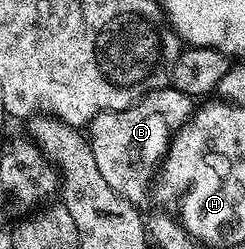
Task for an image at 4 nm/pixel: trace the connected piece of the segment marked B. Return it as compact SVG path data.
M174 88L151 90L143 95L139 101L134 102L124 110L103 110L89 123L89 141L93 148L93 160L97 160L97 169L101 171L101 177L107 181L109 188L121 196L132 200L139 200L143 189L150 187L153 175L157 167L162 163L167 147L171 145L171 139L176 130L191 117L193 113L193 99L185 92Z

